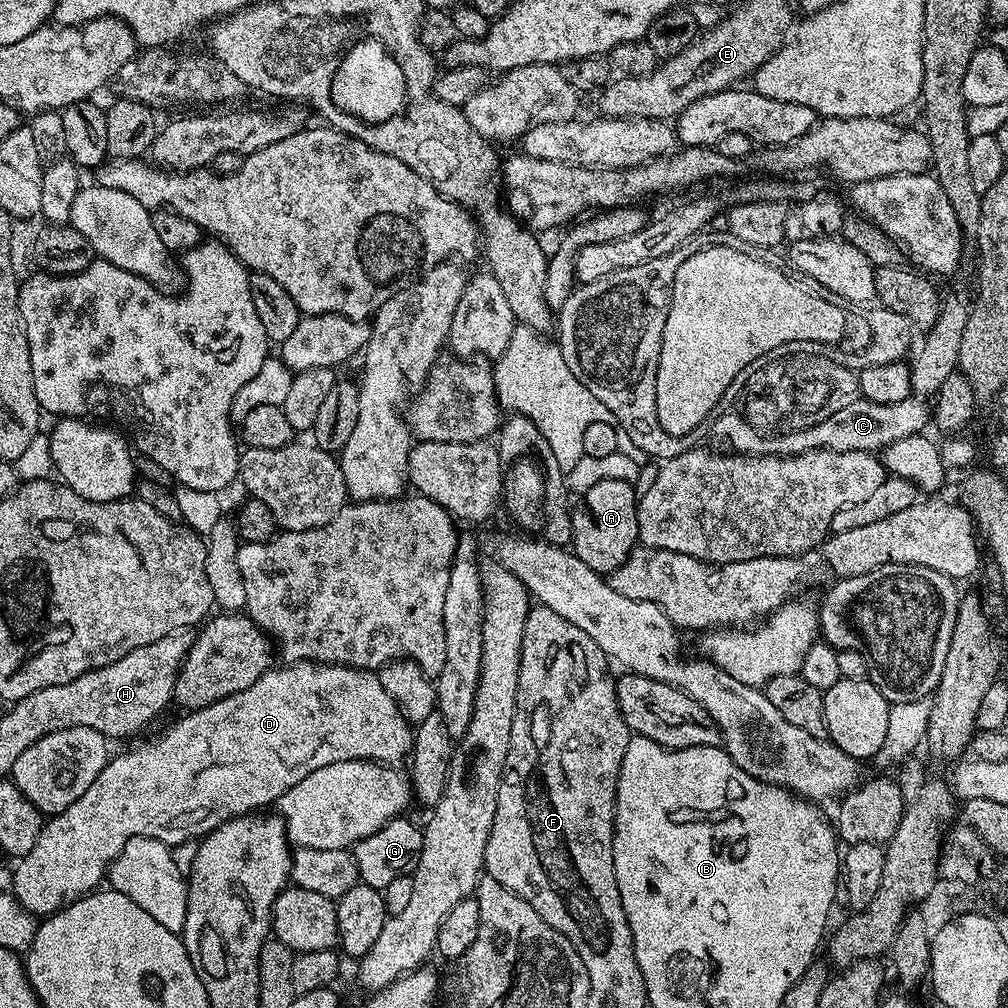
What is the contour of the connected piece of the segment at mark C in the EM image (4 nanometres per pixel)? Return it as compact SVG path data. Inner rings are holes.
M916 394L907 396L900 402L889 404L879 404L873 400L857 398L854 402L850 402L850 406L842 406L842 410L830 414L830 418L818 422L817 425L794 432L772 434L767 438L753 428L739 411L736 411L737 413L722 412L711 421L713 434L724 444L732 443L737 453L762 456L801 456L803 452L812 452L815 448L825 448L831 452L876 454L890 442L896 442L898 438L923 433L927 429L924 427L930 424L929 401Z

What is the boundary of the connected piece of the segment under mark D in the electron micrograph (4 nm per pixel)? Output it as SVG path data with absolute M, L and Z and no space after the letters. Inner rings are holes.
M304 660L301 664L273 666L262 674L262 678L258 678L258 682L254 682L254 686L246 686L246 690L238 694L230 694L230 698L222 698L205 708L185 711L183 715L184 717L169 732L162 733L157 740L152 740L149 744L142 745L141 748L132 748L129 752L122 753L121 756L113 755L102 772L98 774L98 778L90 784L90 788L67 810L53 815L45 823L44 829L38 834L38 842L34 842L34 850L30 850L30 854L19 857L17 864L20 865L12 872L12 892L16 896L16 901L33 916L47 918L68 904L73 904L81 896L86 896L89 892L99 889L105 879L109 864L115 860L121 848L124 847L124 843L130 838L145 836L169 846L184 844L187 840L199 841L218 826L234 819L235 816L255 813L263 809L260 808L263 804L275 805L280 796L286 794L286 790L290 790L290 786L298 786L298 782L302 782L306 774L314 774L314 770L322 770L322 766L330 766L334 762L346 762L347 760L370 760L377 764L399 765L399 760L403 756L405 759L411 753L414 735L413 725L400 713L400 707L396 705L394 698L386 694L380 677L375 671L347 668L345 664L317 664L310 660Z

